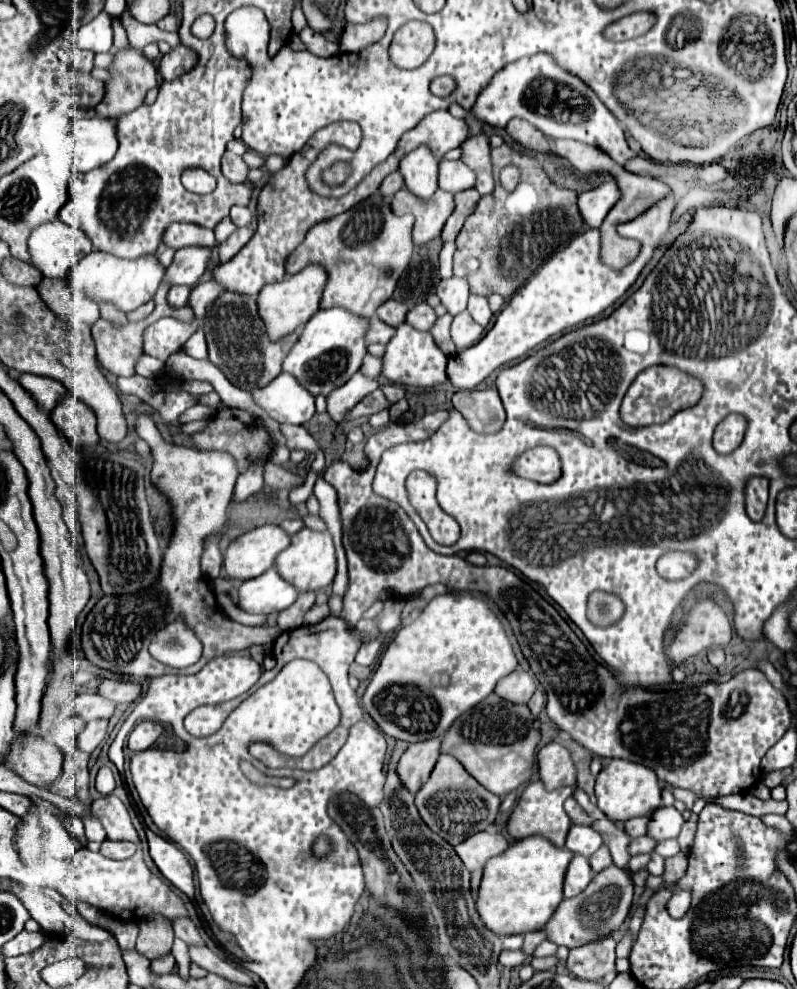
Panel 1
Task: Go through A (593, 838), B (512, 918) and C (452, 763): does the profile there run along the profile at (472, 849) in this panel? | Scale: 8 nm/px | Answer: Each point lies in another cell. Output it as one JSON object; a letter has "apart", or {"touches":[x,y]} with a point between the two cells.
{"A":"apart","B":{"touches":[506,849]},"C":{"touches":[471,835]}}

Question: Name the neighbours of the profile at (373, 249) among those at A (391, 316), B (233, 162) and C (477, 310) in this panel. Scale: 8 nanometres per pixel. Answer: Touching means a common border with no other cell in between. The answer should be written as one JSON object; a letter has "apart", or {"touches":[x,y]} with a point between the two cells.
{"A":{"touches":[382,304]},"B":"apart","C":"apart"}

